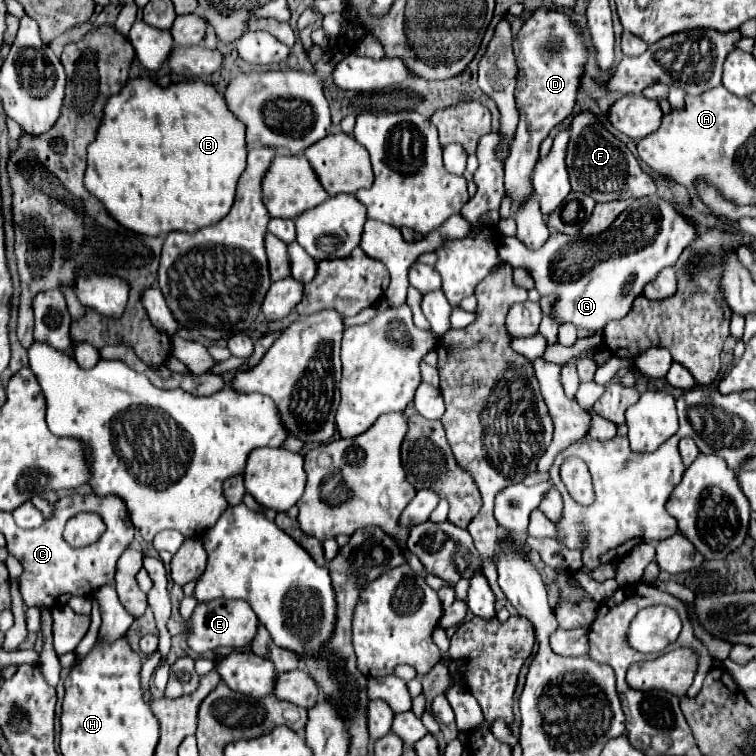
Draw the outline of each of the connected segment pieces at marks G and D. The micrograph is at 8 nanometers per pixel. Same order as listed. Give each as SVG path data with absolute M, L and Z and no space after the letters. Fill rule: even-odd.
M657 197L657 221L653 219L653 221L645 223L649 229L625 229L625 223L627 221L623 221L619 225L619 229L607 231L611 235L607 239L613 239L611 241L613 245L595 245L597 255L599 255L595 259L593 259L593 245L585 247L585 251L581 247L581 241L589 243L591 239L585 239L581 235L565 235L565 233L553 233L541 249L527 249L517 237L503 237L499 241L499 255L511 267L529 269L541 297L557 295L557 301L551 307L551 317L559 325L571 323L577 327L577 331L595 335L605 329L607 321L623 319L631 311L635 297L639 297L643 293L645 285L651 283L661 273L661 269L671 267L677 261L677 257L681 255L681 251L685 249L685 245L689 245L697 237L697 233L693 233L693 229L689 229L689 225L685 225L685 221L681 221L681 217L677 217L677 213L673 213L673 205L669 205L669 201L665 201L661 197Z
M537 9L529 21L521 27L519 35L513 39L513 51L517 59L517 89L515 103L519 111L519 125L511 141L511 153L505 163L505 189L513 197L513 211L521 201L531 195L531 173L537 163L537 153L541 141L549 131L561 125L575 107L575 95L581 85L581 75L585 67L585 43L583 35L577 33L565 15L549 13L547 9Z

